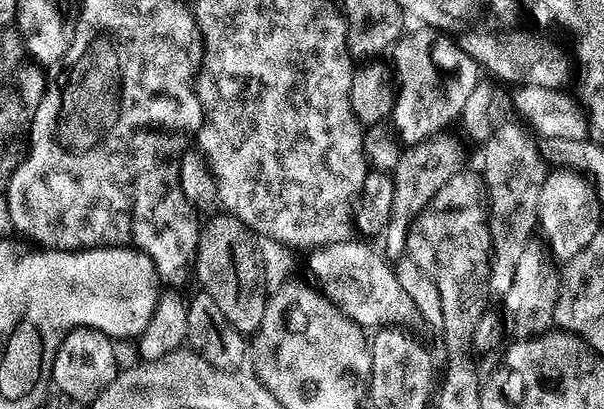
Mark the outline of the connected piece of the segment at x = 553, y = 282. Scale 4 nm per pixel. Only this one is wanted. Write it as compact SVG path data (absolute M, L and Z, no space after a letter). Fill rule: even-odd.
M530 244L518 260L518 269L514 271L514 284L502 295L504 302L503 317L506 319L507 333L513 339L535 338L545 333L553 325L554 304L560 295L560 275L557 263L547 245Z

